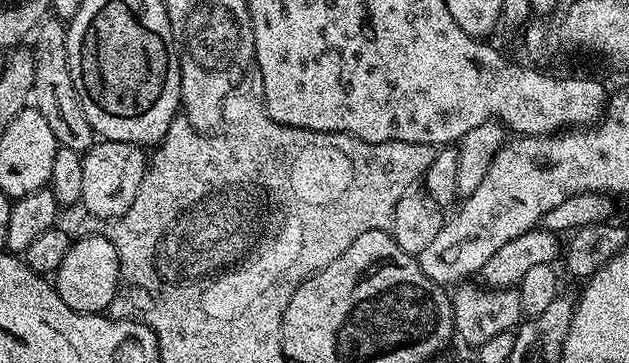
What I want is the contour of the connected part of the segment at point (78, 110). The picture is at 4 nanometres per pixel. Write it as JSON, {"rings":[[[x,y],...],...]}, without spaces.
{"rings":[[[47,16],[38,23],[32,34],[32,49],[36,76],[32,80],[30,102],[33,109],[48,120],[52,127],[52,136],[56,136],[59,146],[67,146],[79,152],[85,152],[94,145],[96,135],[90,126],[88,116],[84,116],[84,108],[78,102],[78,93],[68,68],[68,52],[66,51],[67,23],[59,18]]]}

